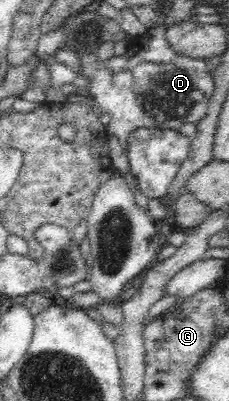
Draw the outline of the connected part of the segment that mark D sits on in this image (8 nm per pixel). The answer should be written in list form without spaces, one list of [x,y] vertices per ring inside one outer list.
[[[158,22],[147,28],[137,39],[133,39],[122,56],[113,56],[106,61],[98,60],[96,51],[76,53],[80,62],[80,71],[76,74],[90,81],[83,89],[88,91],[89,99],[95,108],[112,117],[112,126],[107,129],[107,133],[118,136],[124,155],[127,155],[128,151],[126,143],[129,134],[137,128],[152,127],[164,131],[178,131],[182,125],[188,122],[196,123],[206,115],[209,99],[213,94],[211,69],[203,59],[182,56],[172,50],[166,39],[166,30],[168,27]]]

